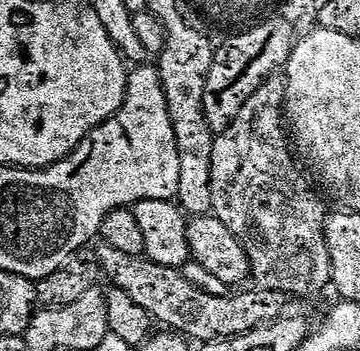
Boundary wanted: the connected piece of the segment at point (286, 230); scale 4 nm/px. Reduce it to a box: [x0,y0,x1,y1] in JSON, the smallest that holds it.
[210,76,333,296]

